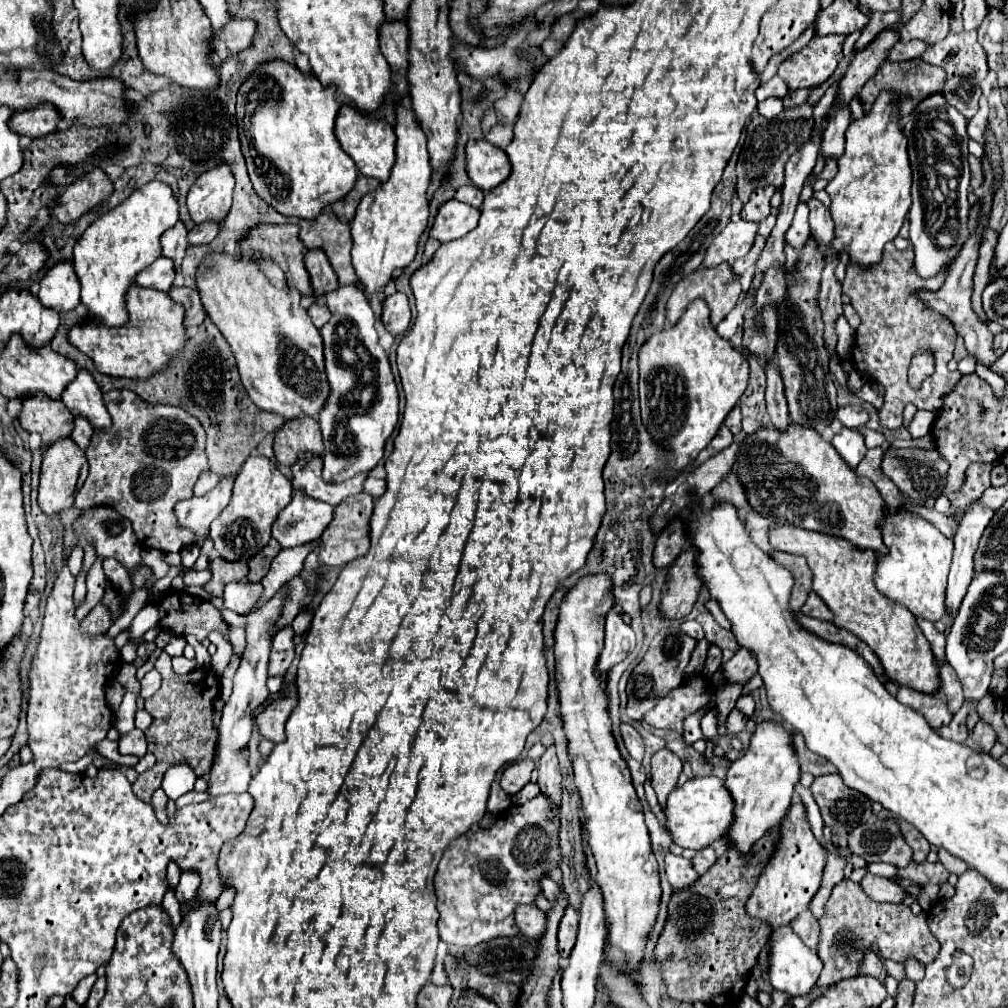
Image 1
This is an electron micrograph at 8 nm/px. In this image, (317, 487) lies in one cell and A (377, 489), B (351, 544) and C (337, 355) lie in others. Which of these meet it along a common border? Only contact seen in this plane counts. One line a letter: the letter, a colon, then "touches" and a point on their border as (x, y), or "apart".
A: touches (363, 482)
B: touches (348, 497)
C: touches (339, 482)

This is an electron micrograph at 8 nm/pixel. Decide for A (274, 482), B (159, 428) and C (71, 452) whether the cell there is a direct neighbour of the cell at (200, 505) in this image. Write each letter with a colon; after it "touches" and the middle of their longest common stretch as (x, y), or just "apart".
A: touches (224, 507)
B: touches (179, 523)
C: apart

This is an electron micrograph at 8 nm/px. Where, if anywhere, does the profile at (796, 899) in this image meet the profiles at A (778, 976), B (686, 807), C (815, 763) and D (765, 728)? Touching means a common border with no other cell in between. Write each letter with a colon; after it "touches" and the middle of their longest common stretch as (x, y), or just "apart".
A: touches (780, 927)
B: apart
C: apart
D: touches (783, 816)

